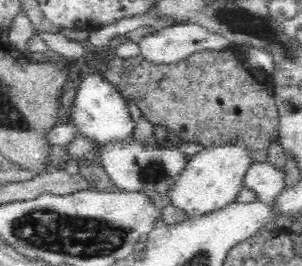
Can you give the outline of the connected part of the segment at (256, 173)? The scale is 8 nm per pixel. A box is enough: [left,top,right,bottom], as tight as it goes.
[244,160,285,206]

